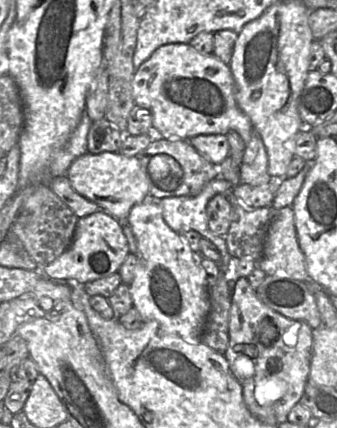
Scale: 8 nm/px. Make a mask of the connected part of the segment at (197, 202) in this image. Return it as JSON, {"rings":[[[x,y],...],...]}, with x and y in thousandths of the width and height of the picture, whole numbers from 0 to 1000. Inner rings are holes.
{"rings":[[[644,414],[617,425],[585,458],[528,458],[460,467],[472,470],[487,516],[516,542],[576,537],[641,575],[656,596],[647,614],[653,638],[671,633],[691,603],[677,589],[668,554],[644,551],[620,535],[611,486],[638,456],[677,458],[691,439],[694,435],[682,425],[659,414]]]}

